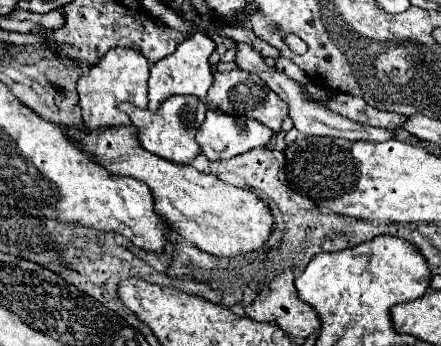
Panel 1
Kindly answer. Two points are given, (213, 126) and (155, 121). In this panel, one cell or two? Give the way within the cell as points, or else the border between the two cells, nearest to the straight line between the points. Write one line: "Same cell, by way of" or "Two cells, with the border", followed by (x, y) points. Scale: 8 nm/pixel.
Two cells, with the border (200, 153), (200, 148), (199, 144), (197, 144), (196, 135), (200, 132), (201, 126), (205, 121), (208, 109)

